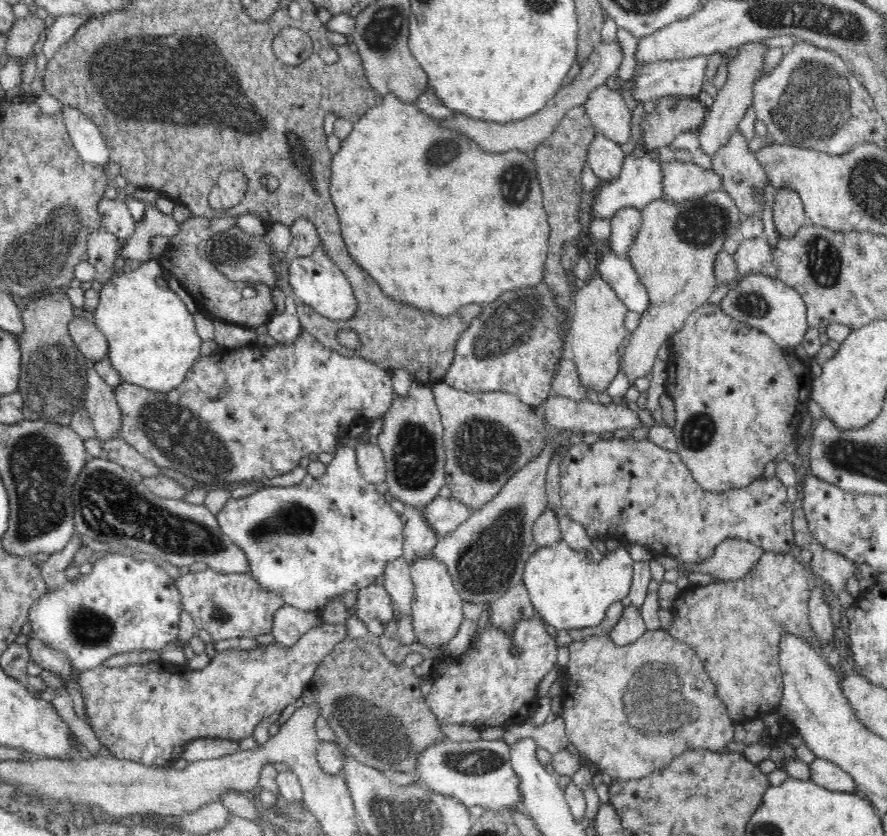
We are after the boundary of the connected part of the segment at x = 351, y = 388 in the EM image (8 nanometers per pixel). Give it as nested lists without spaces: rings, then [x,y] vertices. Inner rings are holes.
[[[302,329],[300,336],[292,344],[282,345],[277,343],[273,346],[264,344],[253,344],[250,347],[239,347],[238,349],[213,352],[208,356],[199,356],[186,373],[185,379],[168,393],[157,393],[137,384],[122,383],[112,388],[112,395],[120,410],[119,436],[130,446],[133,446],[140,454],[152,460],[159,468],[166,470],[177,470],[189,476],[197,484],[201,482],[212,487],[223,485],[248,484],[251,481],[264,481],[274,476],[282,476],[296,468],[300,464],[300,459],[309,456],[312,452],[318,455],[321,452],[335,453],[338,445],[336,442],[342,436],[346,436],[351,424],[368,424],[375,418],[381,418],[390,408],[395,394],[391,381],[391,372],[384,366],[379,366],[372,361],[360,357],[349,357],[341,355],[330,347],[318,342],[309,332]]]

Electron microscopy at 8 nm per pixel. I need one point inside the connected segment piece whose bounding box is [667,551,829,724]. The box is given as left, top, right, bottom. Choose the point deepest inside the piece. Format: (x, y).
(734, 627)

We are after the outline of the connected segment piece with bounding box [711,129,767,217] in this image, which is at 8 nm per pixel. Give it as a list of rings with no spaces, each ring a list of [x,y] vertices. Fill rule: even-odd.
[[[738,129],[734,130],[730,134],[728,142],[712,156],[711,161],[713,162],[712,169],[714,173],[722,177],[724,191],[734,200],[741,214],[760,217],[766,200],[764,200],[764,197],[758,199],[758,194],[759,196],[764,196],[767,178],[763,168],[761,168],[761,164],[755,159],[753,146],[754,142],[744,137]]]

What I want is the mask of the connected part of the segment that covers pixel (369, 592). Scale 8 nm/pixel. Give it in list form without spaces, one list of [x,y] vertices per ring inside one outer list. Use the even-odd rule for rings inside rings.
[[[372,585],[362,588],[356,594],[356,604],[353,613],[364,622],[370,637],[375,639],[386,634],[386,625],[393,619],[394,603],[392,597],[386,593],[381,585]]]

